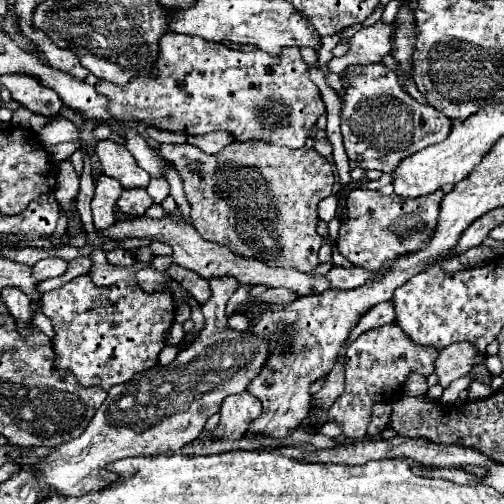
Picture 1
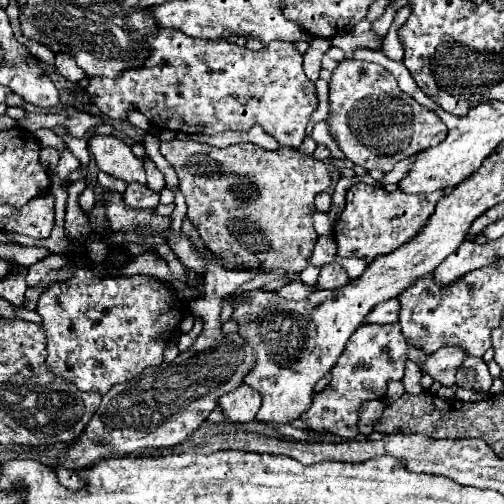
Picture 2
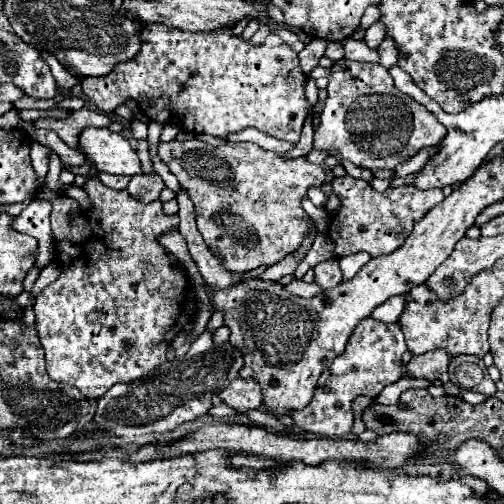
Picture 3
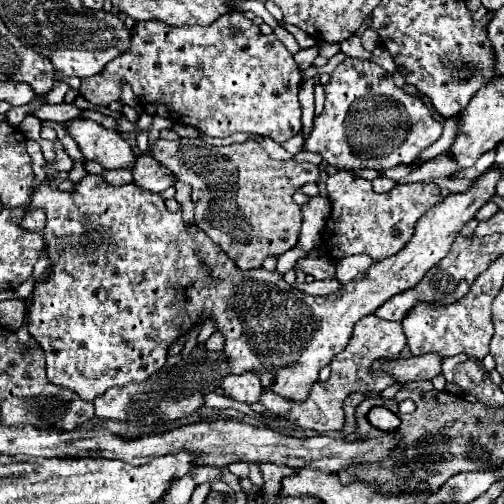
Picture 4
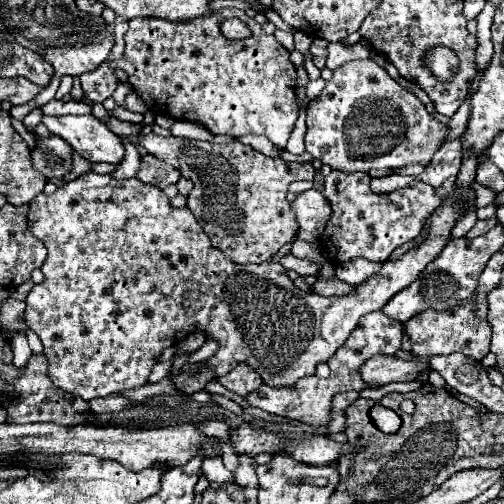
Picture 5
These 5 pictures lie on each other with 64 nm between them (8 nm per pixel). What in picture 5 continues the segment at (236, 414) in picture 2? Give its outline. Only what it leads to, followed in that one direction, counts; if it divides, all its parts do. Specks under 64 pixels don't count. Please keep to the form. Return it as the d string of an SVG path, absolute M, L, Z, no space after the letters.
M242 362L236 364L236 368L234 368L232 372L228 372L224 378L220 378L218 382L220 382L226 390L236 392L236 394L240 394L240 396L246 396L248 392L256 390L256 388L262 384L258 372L256 372L254 368L250 368L248 364L242 364Z

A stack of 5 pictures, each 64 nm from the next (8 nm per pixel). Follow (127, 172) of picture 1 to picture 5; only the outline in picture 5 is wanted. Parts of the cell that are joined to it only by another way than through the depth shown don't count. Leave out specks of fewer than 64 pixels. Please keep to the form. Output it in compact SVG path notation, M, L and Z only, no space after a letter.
M42 116L42 124L56 136L62 136L80 156L90 162L122 162L124 146L106 124L94 116Z

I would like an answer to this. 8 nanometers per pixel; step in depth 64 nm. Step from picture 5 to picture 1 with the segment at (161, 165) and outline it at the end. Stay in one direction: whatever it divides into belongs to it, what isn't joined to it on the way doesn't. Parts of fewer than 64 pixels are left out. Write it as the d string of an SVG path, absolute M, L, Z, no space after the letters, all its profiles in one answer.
M128 188L118 198L116 208L120 208L120 212L130 214L130 216L142 216L146 212L146 208L150 208L152 204L154 204L154 200L150 198L150 194L144 188Z

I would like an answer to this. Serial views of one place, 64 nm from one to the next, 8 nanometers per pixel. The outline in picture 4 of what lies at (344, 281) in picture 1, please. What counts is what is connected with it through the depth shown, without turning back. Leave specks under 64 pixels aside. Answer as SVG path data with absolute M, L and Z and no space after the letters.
M300 258L296 264L294 264L294 270L302 270L310 276L314 276L316 280L324 280L324 278L334 278L334 262L328 260L328 258Z

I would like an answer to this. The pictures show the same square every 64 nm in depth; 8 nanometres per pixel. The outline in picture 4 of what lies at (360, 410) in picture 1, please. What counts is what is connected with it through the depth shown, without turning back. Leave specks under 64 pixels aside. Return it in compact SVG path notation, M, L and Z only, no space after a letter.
M376 314L364 316L360 322L356 322L354 334L348 342L348 346L330 362L332 374L326 382L314 382L312 390L308 394L308 400L304 402L296 402L296 400L288 400L284 396L278 396L274 392L264 390L260 396L260 404L270 410L272 414L286 418L290 422L294 422L300 428L310 428L310 430L318 430L318 432L334 432L340 430L344 424L344 412L342 412L342 400L352 394L352 392L382 392L386 386L394 384L392 376L388 374L372 374L370 366L376 358L398 358L400 350L406 344L406 336L402 332L402 324L400 322L388 322L384 318L378 318Z

